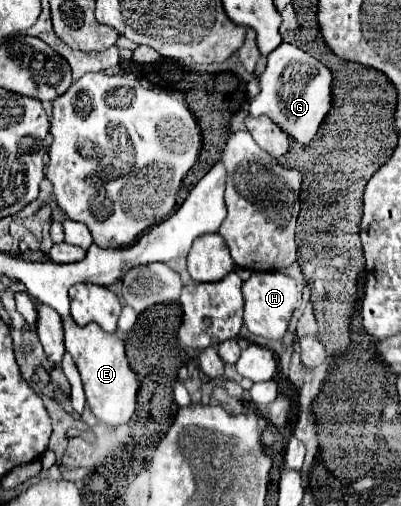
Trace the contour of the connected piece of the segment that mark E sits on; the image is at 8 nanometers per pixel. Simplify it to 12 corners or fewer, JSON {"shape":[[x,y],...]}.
{"shape":[[61,317],[65,349],[87,405],[105,425],[127,423],[139,381],[123,341]]}

